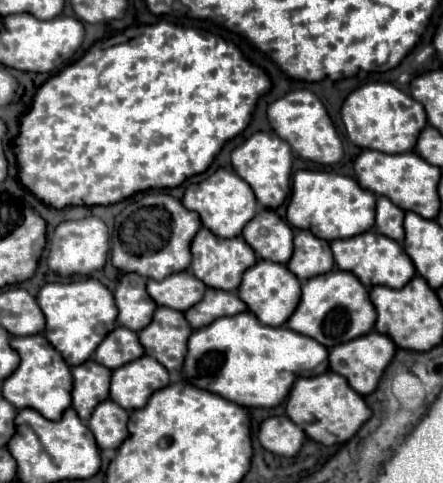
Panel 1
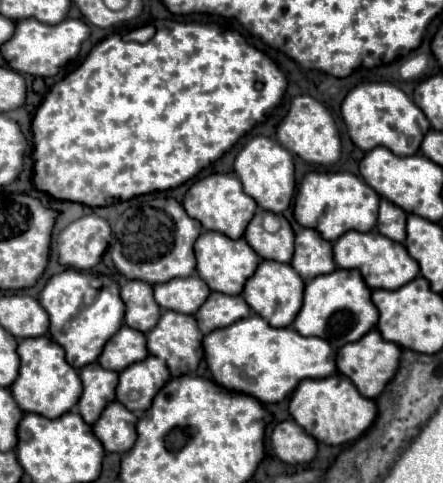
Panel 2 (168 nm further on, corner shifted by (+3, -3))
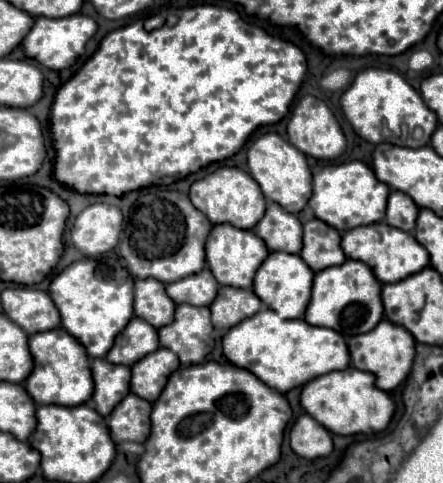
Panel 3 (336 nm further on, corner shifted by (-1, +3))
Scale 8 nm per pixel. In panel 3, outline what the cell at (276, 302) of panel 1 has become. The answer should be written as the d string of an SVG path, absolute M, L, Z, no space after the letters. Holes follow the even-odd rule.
M269 252L267 260L259 266L255 274L253 292L263 300L265 306L275 310L283 318L303 318L305 308L311 298L311 284L313 284L313 272L303 264L303 258L297 254L287 252Z

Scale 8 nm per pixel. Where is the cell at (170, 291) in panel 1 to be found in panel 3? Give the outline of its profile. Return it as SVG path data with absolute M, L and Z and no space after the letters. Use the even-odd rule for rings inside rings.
M203 268L197 274L191 274L187 278L181 278L177 282L171 282L165 286L167 296L175 304L193 304L193 306L209 306L213 298L217 296L219 284L209 272L209 268Z

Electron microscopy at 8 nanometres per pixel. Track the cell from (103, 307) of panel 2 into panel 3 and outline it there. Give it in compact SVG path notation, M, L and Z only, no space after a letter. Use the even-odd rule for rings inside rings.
M85 258L69 264L51 280L49 296L59 308L61 326L83 344L89 358L103 358L115 336L133 318L133 278L115 258Z

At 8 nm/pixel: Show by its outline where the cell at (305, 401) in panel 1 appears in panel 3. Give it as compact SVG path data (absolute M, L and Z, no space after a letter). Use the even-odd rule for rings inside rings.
M353 366L317 376L307 382L301 390L301 406L329 432L339 436L381 432L387 428L395 410L391 396L375 386L375 376L371 372L361 372Z

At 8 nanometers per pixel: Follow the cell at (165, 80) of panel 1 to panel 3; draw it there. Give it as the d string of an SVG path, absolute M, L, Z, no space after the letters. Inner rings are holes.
M193 6L193 8L185 8L181 12L181 18L175 26L163 26L159 30L147 32L143 28L143 20L135 20L129 26L123 26L119 30L109 32L101 44L99 50L77 70L75 76L71 76L55 94L53 106L51 106L51 140L53 140L53 148L55 148L55 166L53 166L53 176L57 182L69 186L75 192L81 194L111 194L111 196L123 196L127 192L145 188L149 184L173 184L177 180L183 180L185 176L197 172L199 168L211 164L211 162L219 162L225 158L231 158L233 154L237 154L241 150L241 146L245 144L245 140L249 138L249 134L265 124L275 124L279 122L287 112L289 106L295 98L295 92L299 90L299 84L303 80L307 72L307 62L303 52L279 38L269 36L267 32L263 32L257 26L247 24L237 10L231 8L221 8L221 6Z

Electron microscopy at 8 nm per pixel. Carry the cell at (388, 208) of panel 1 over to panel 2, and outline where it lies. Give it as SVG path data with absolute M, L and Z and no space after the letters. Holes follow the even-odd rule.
M383 198L379 206L379 220L377 220L379 232L395 242L405 242L405 222L407 222L407 214L399 206Z

